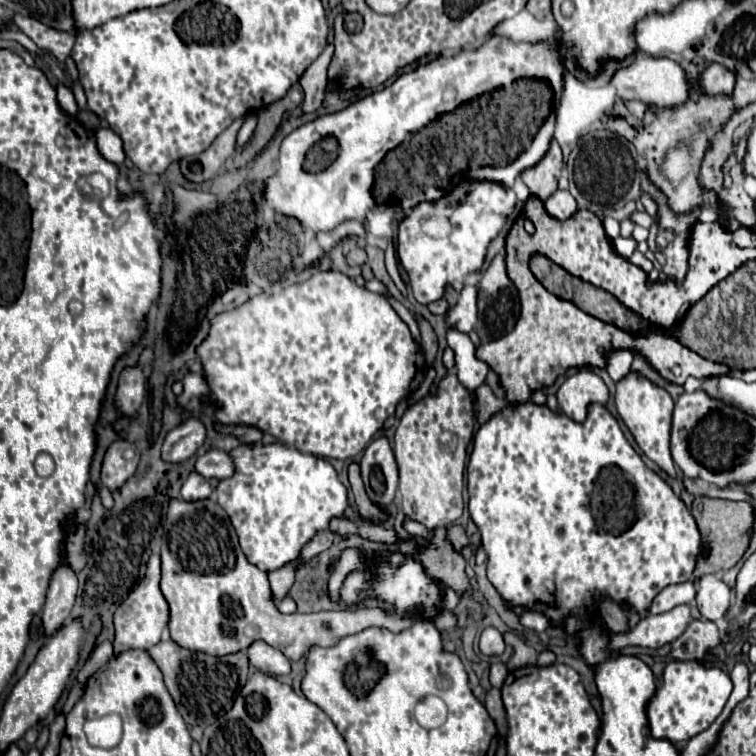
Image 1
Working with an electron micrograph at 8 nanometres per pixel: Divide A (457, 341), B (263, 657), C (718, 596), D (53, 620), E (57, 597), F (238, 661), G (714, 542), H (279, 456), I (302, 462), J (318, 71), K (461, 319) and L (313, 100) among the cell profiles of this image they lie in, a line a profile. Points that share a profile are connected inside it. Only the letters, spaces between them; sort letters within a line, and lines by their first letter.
A
B
C
D E
F
G
H I
J L
K

